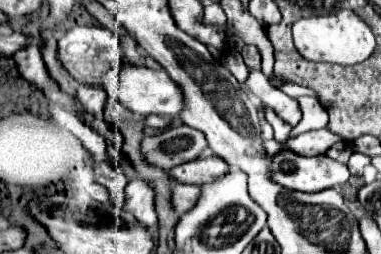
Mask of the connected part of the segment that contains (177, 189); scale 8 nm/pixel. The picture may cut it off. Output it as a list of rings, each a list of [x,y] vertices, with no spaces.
[[[175,183],[171,189],[171,205],[175,209],[177,215],[183,215],[183,211],[189,211],[189,207],[193,207],[193,203],[197,201],[197,185],[181,185]]]

